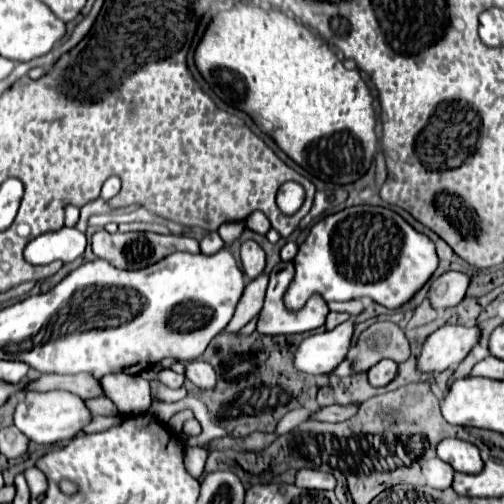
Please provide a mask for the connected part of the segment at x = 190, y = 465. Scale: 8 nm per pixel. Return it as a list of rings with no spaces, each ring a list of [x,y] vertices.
[[[186,447],[184,465],[192,477],[198,479],[203,471],[207,459],[207,452],[199,447]]]

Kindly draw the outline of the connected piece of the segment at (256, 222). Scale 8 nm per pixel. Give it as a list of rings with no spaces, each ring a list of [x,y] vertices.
[[[256,213],[256,215],[250,215],[248,221],[246,221],[246,227],[260,233],[260,235],[266,235],[270,225],[268,225],[268,219],[264,217],[264,213]]]

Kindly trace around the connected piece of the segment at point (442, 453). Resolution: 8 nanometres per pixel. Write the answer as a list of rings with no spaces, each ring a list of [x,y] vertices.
[[[460,439],[440,441],[438,457],[448,465],[452,465],[454,471],[460,471],[460,473],[480,473],[480,469],[484,467],[476,445],[470,445]]]

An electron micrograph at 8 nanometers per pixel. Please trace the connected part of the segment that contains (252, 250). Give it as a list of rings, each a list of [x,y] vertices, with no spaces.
[[[242,241],[240,261],[250,279],[256,279],[266,267],[266,255],[256,241]]]

